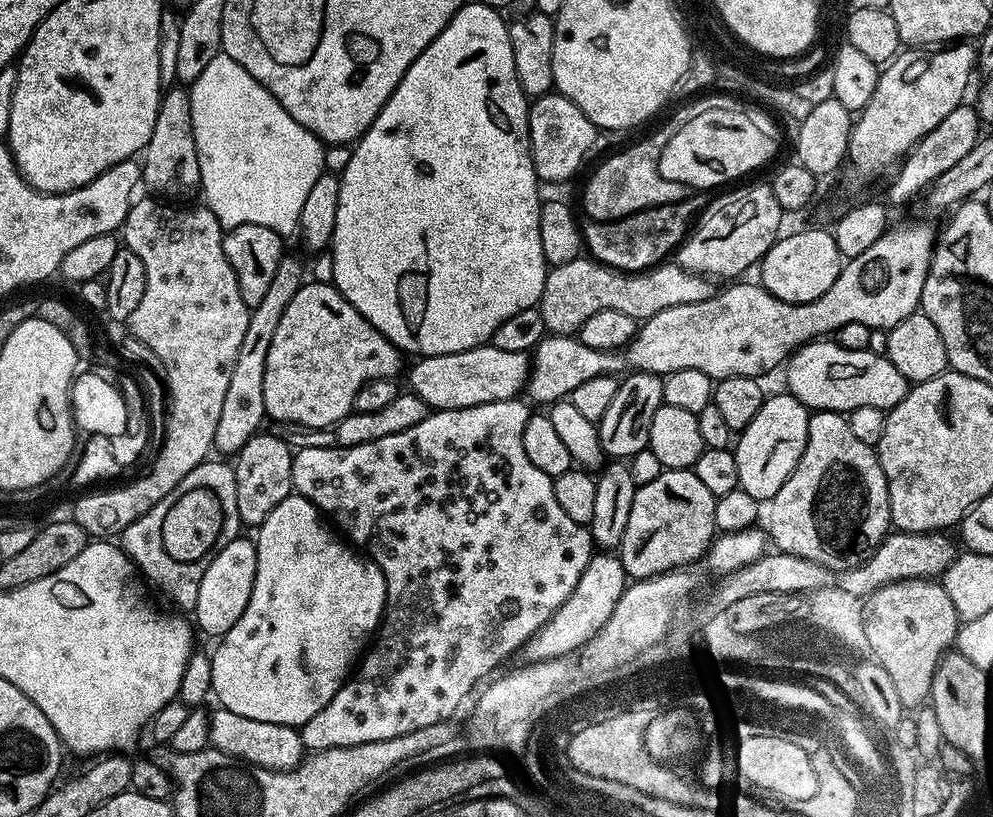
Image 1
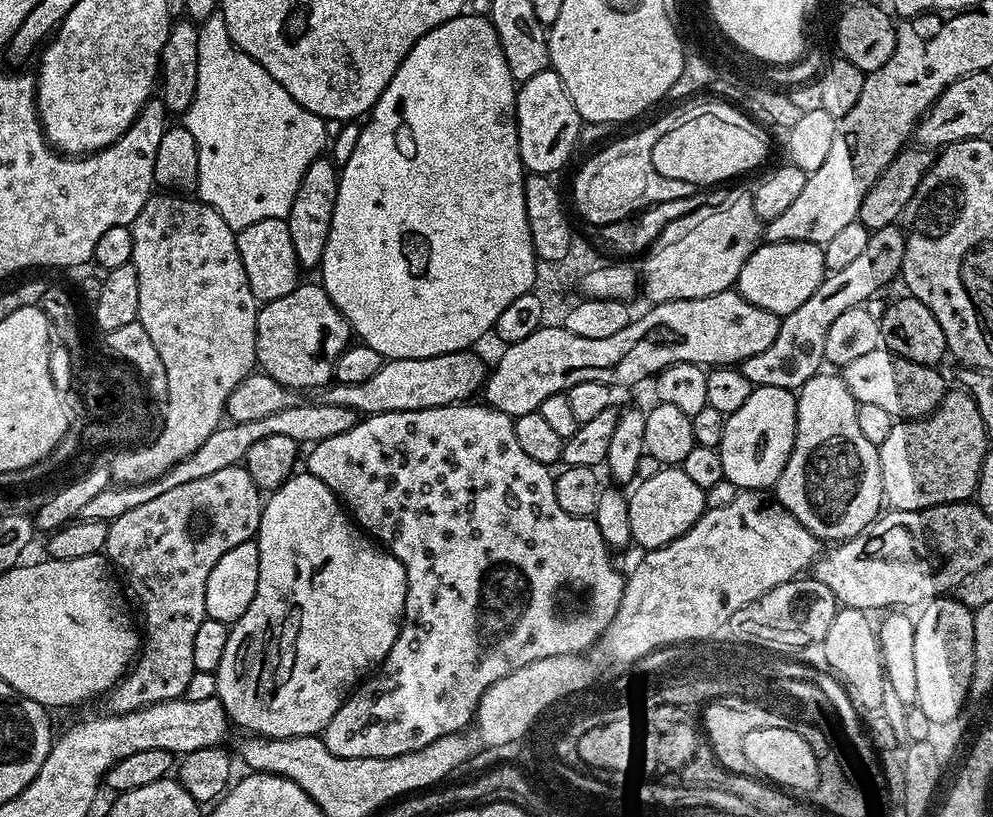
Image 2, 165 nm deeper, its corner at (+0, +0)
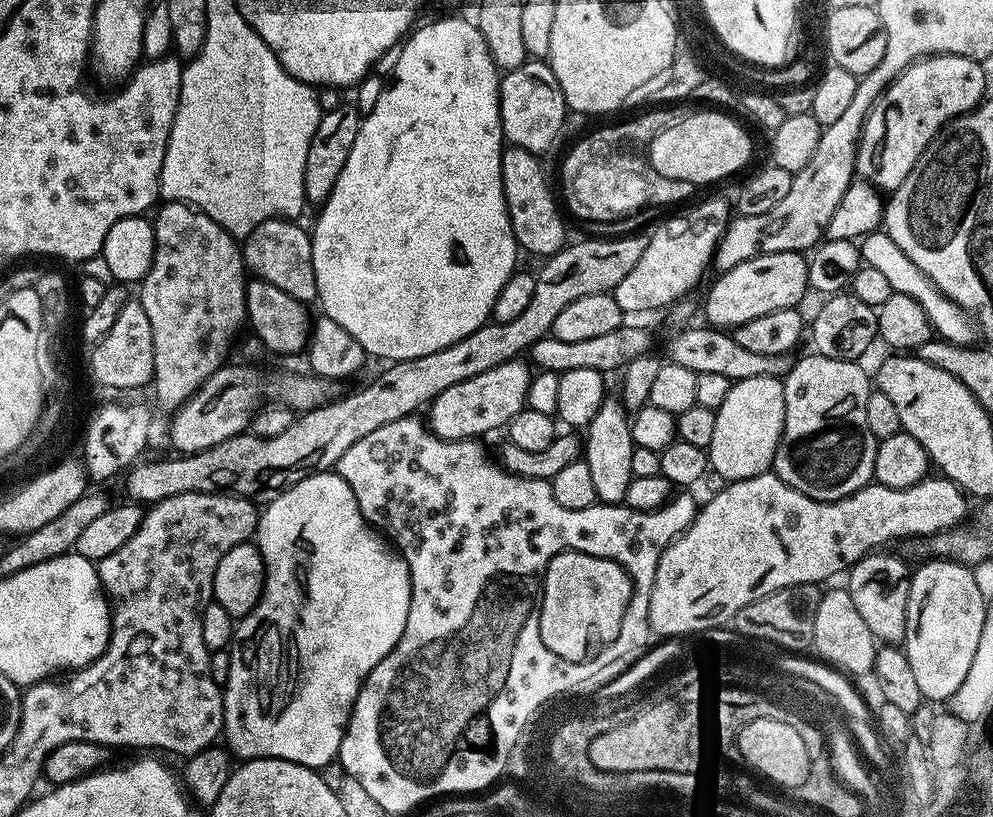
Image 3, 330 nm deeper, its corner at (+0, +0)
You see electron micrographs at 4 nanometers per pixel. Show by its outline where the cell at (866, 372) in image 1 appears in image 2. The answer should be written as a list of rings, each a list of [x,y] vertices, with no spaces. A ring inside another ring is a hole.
[[[881,346],[843,365],[842,377],[857,404],[870,402],[874,406],[883,406],[893,418],[914,420],[933,412],[944,397],[946,385],[936,371],[935,367],[915,364]]]

